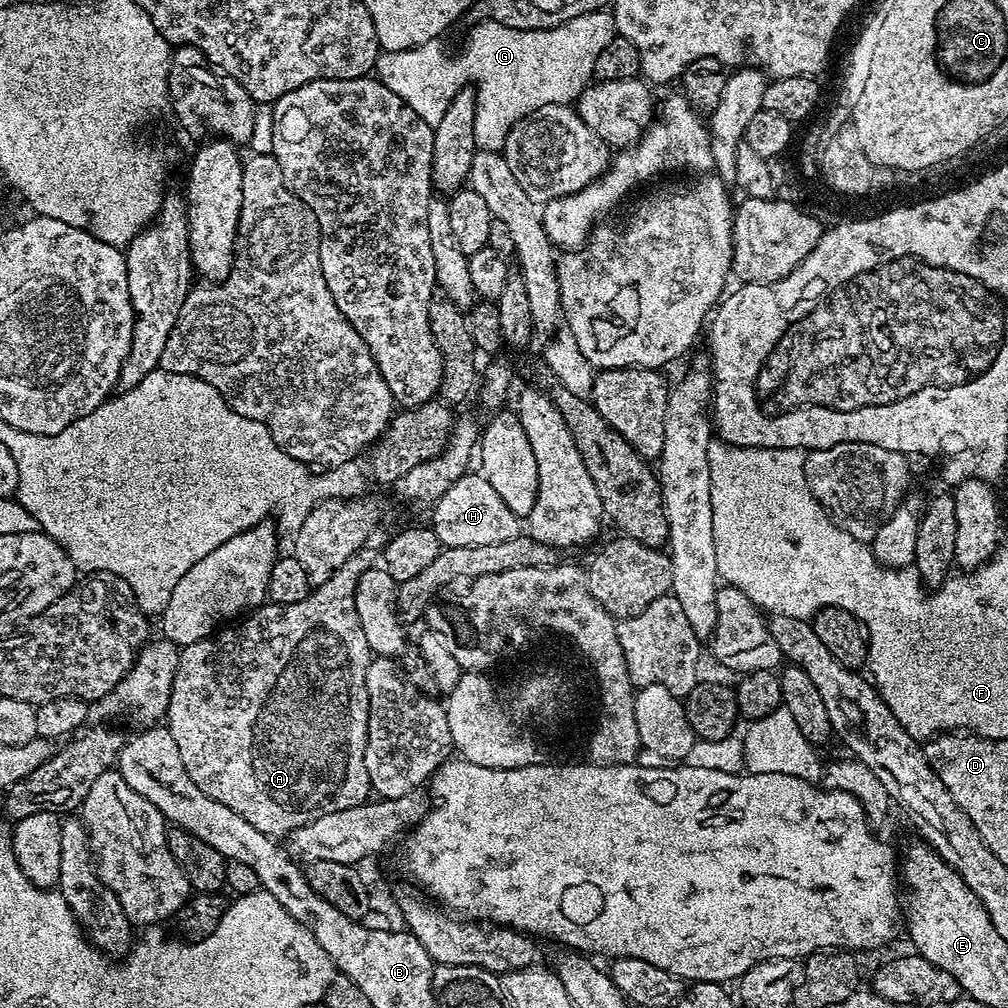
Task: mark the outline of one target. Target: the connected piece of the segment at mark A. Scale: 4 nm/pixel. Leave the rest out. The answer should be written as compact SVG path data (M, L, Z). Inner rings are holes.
M365 546L356 551L350 560L324 584L313 587L312 592L302 602L274 604L265 602L259 608L249 611L239 621L236 629L224 626L206 640L193 640L183 645L180 661L174 674L172 693L168 703L166 727L178 742L178 754L182 754L182 766L186 766L186 774L194 778L194 786L202 790L214 802L222 802L222 806L230 806L234 814L242 814L250 826L262 830L273 838L287 837L295 828L310 822L314 818L322 818L324 814L334 814L338 810L350 810L350 806L365 803L370 796L370 785L366 774L366 738L368 737L368 695L366 694L366 674L372 665L374 653L367 644L365 631L358 618L355 605L355 590L358 580L366 570L370 570L378 560L378 552L372 546Z

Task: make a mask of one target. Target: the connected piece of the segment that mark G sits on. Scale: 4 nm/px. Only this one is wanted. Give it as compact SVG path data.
M611 11L587 12L578 14L578 18L570 18L570 22L562 22L553 28L535 28L534 30L518 30L508 27L507 23L491 18L485 19L468 36L468 45L457 56L444 56L443 43L431 40L416 48L407 48L397 52L381 51L376 58L375 75L422 122L426 122L434 130L438 122L442 122L442 114L456 94L473 84L476 90L476 114L472 123L477 149L485 152L500 152L503 149L510 130L519 120L527 120L531 112L537 112L542 106L551 104L571 105L580 99L581 92L588 87L596 71L598 54L610 46L618 33Z

